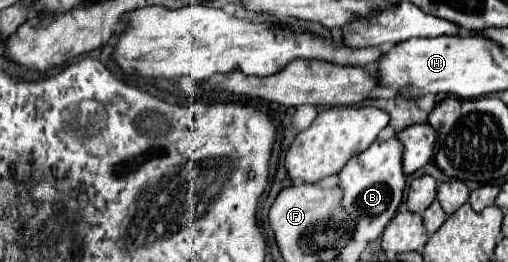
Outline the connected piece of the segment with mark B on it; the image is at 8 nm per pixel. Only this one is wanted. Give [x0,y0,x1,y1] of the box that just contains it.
[337,137,405,243]

